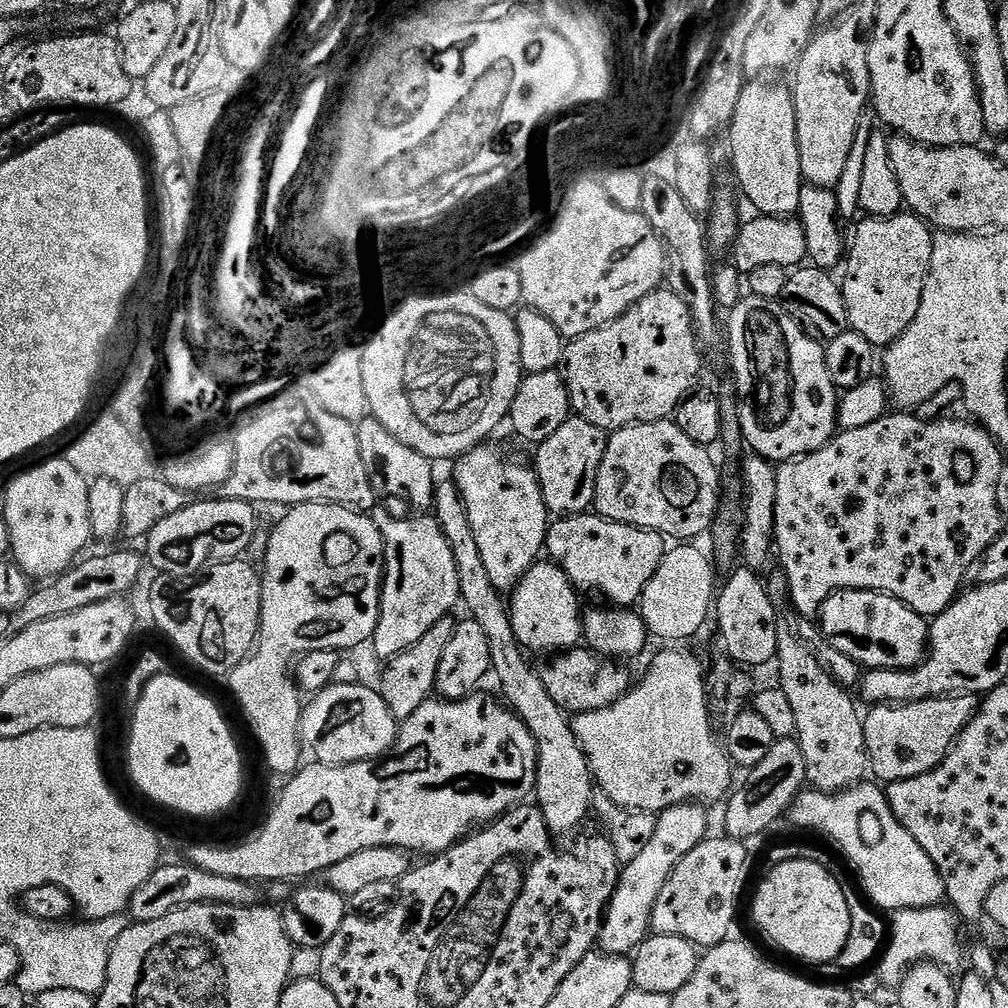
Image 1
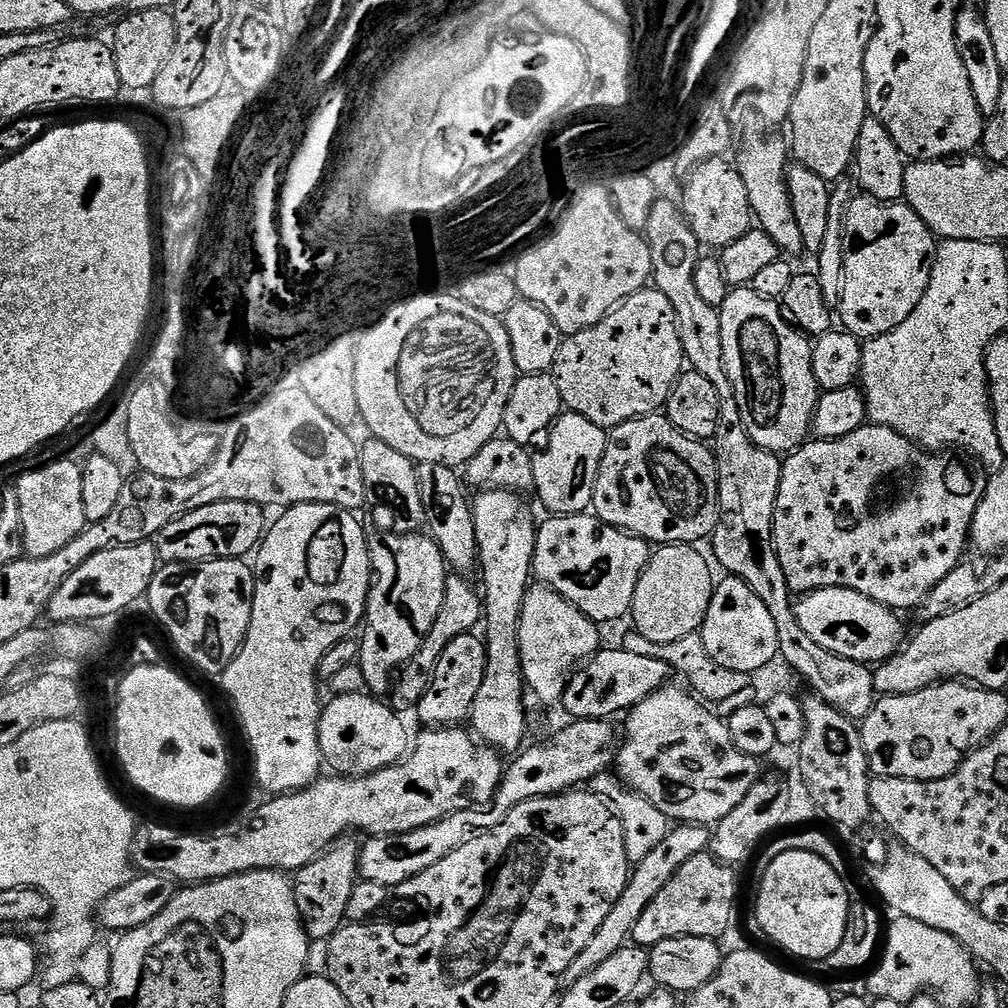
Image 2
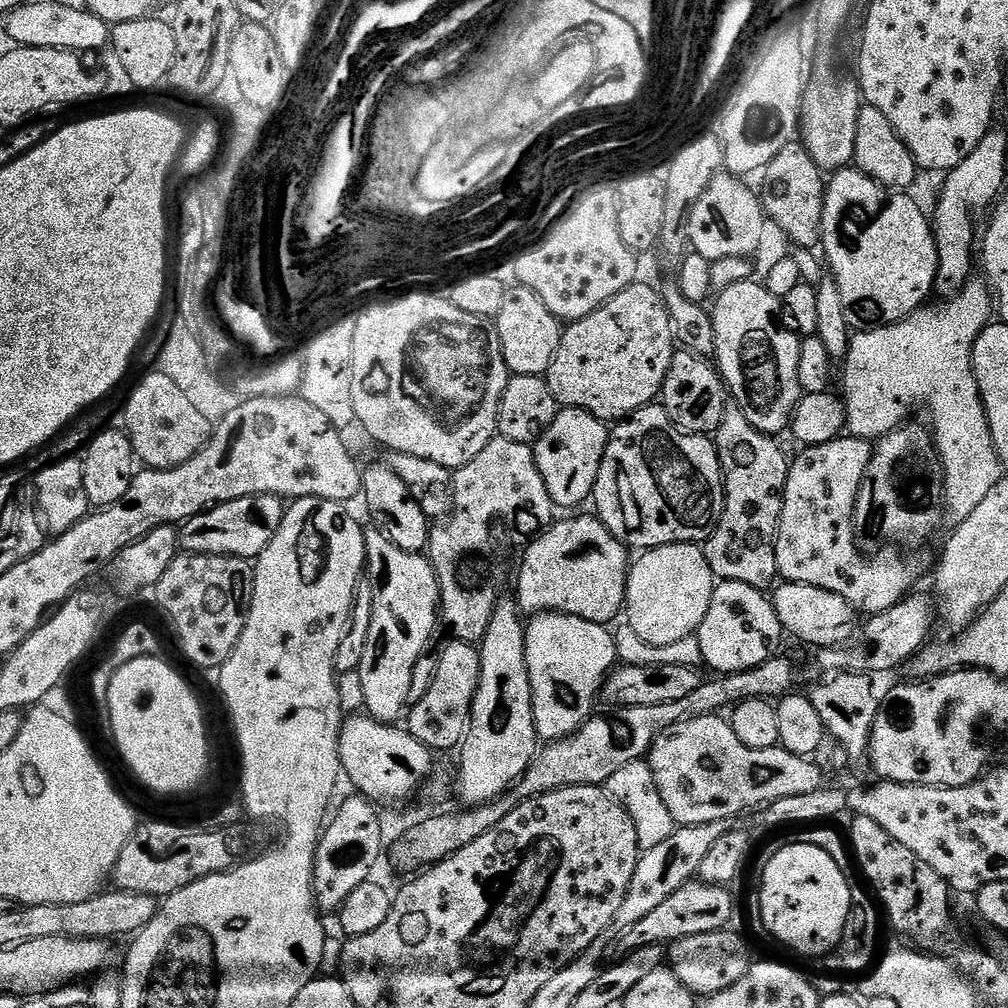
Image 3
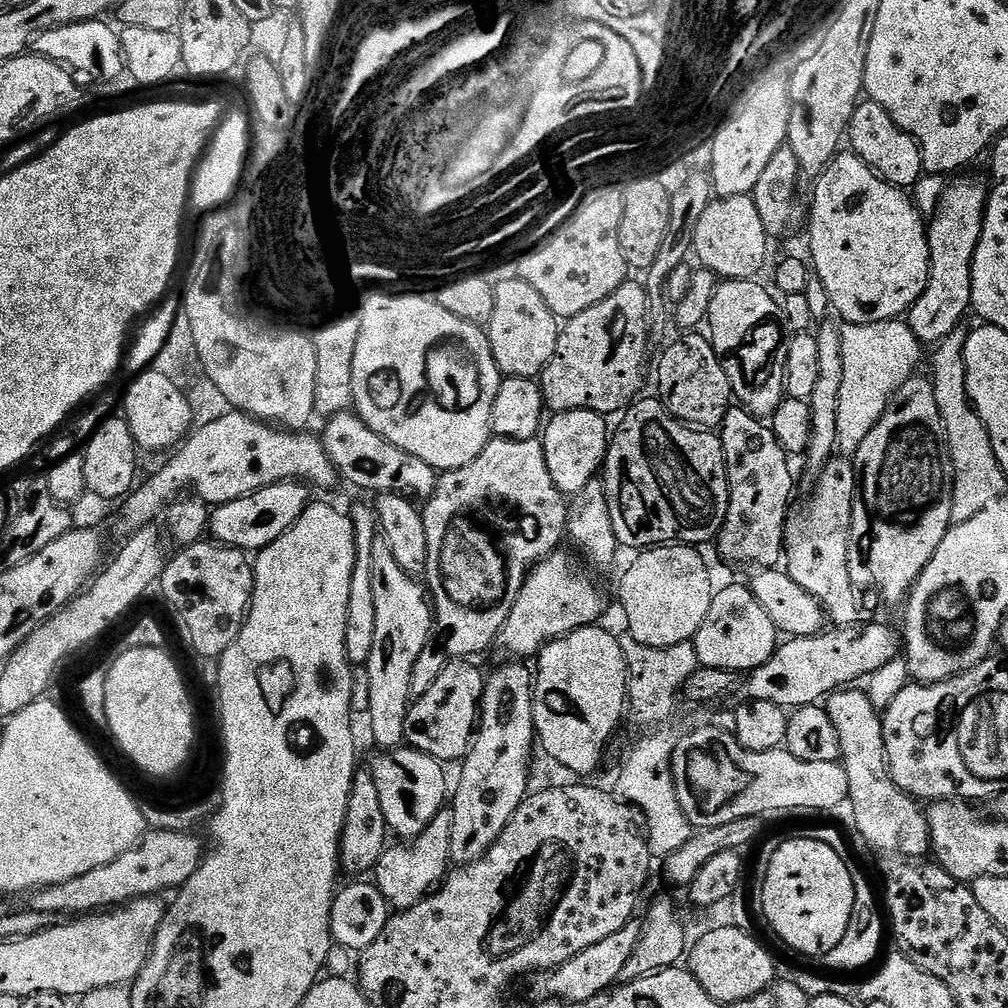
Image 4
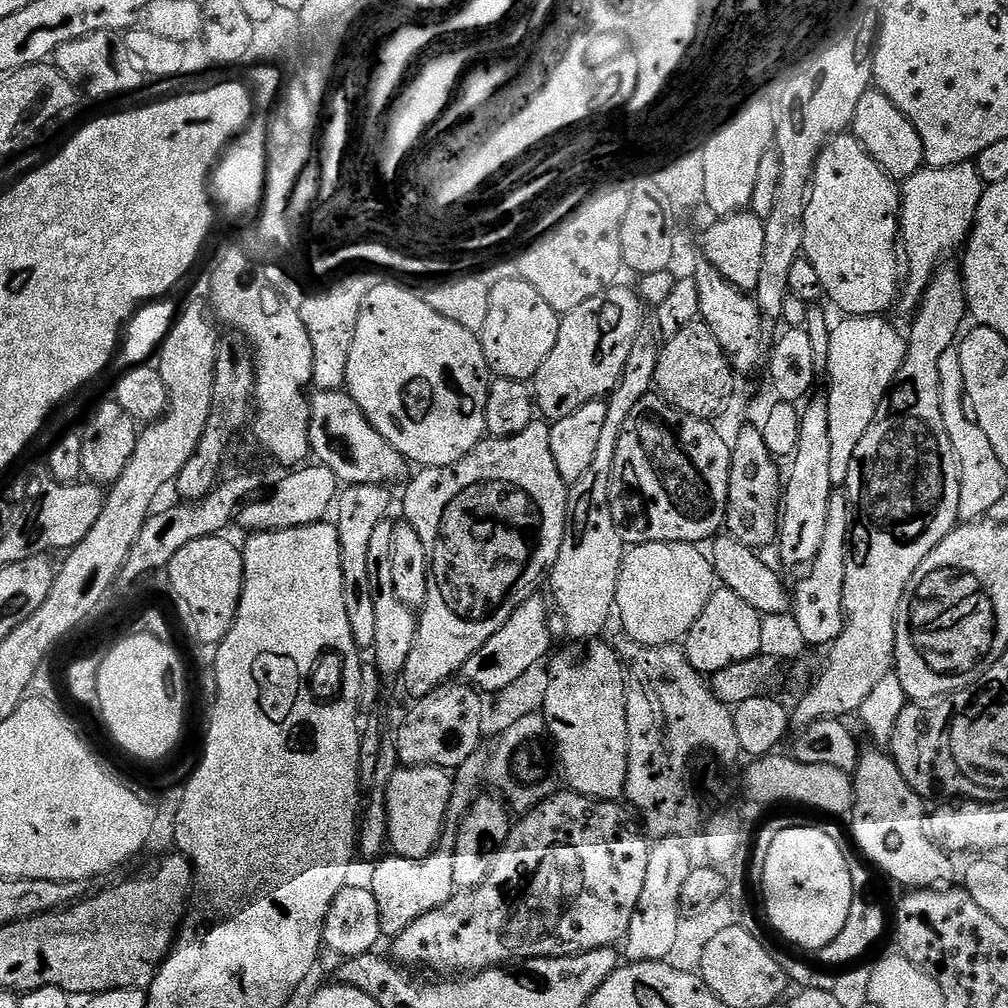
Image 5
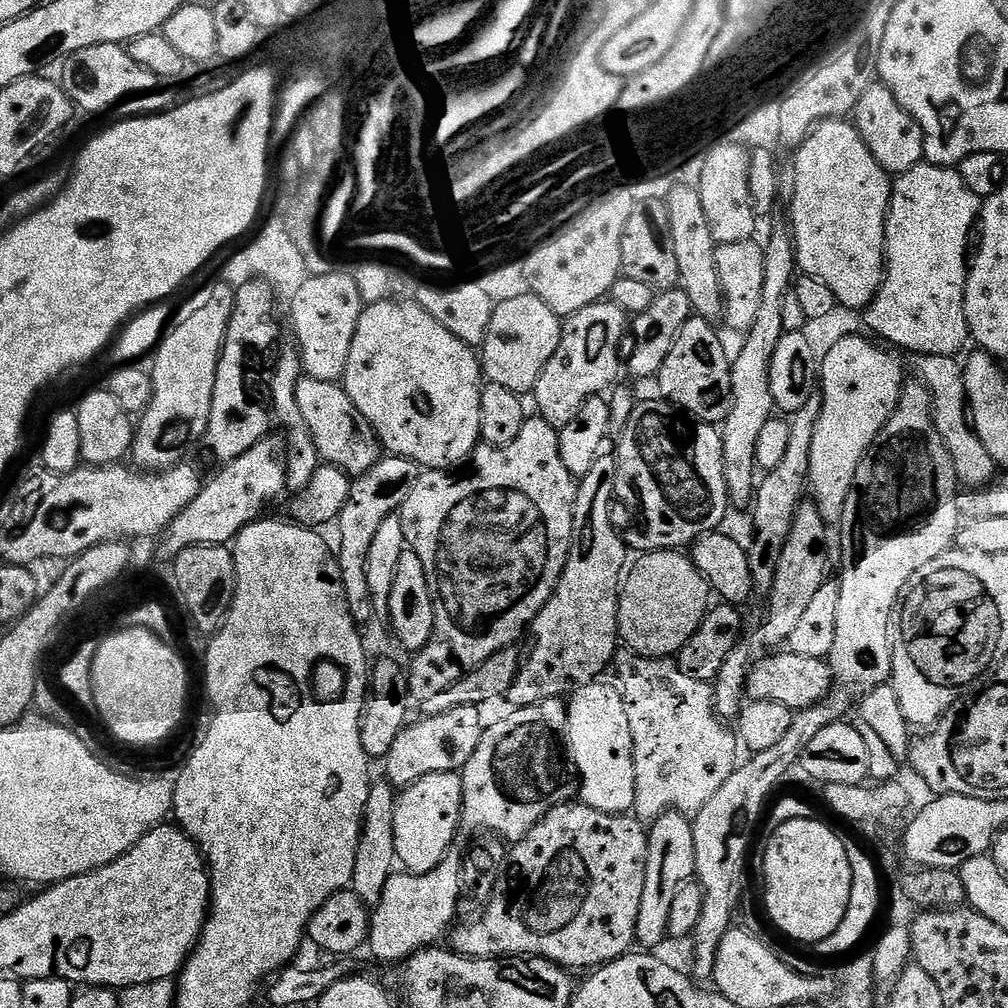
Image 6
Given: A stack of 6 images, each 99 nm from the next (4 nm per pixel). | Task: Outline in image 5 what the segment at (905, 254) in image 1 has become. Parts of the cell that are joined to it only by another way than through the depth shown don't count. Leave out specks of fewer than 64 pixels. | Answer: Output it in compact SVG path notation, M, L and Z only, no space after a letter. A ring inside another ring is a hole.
M851 134L835 136L828 145L820 151L820 156L816 160L816 169L812 172L812 186L808 193L808 205L804 211L804 246L803 255L814 266L814 270L818 270L818 278L820 284L824 288L824 296L832 299L838 307L844 311L845 317L850 316L879 316L887 313L887 308L891 304L895 305L898 300L898 293L902 288L902 272L896 269L896 256L898 260L898 233L900 230L900 194L901 189L898 187L897 181L891 176L886 175L878 166L878 162L874 162L874 158L870 158L870 154L866 154L866 150L859 144L856 137Z

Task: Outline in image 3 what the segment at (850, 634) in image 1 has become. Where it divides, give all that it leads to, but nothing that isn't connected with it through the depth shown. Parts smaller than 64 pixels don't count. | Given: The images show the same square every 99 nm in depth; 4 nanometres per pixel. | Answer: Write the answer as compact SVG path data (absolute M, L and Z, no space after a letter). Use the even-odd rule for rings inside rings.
M780 582L775 585L770 599L780 619L781 629L787 635L789 632L790 635L797 636L804 644L813 644L816 650L839 648L853 639L858 613L844 598L830 590Z

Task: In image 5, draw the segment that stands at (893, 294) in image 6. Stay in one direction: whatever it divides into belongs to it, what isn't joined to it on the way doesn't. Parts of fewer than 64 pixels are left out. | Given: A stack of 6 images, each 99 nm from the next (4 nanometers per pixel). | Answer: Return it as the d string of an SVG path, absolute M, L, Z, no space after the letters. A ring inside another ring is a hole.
M975 163L955 164L949 168L920 168L911 176L909 180L903 181L900 194L900 230L898 233L899 243L902 245L902 256L908 259L908 272L906 268L906 279L902 284L902 295L899 297L899 307L915 309L919 305L920 299L924 296L924 291L928 288L928 283L932 280L932 275L936 269L941 267L943 256L948 256L956 247L968 239L973 224L976 222L976 211L980 205L980 200L984 197L986 185L981 182L980 175L976 172Z

